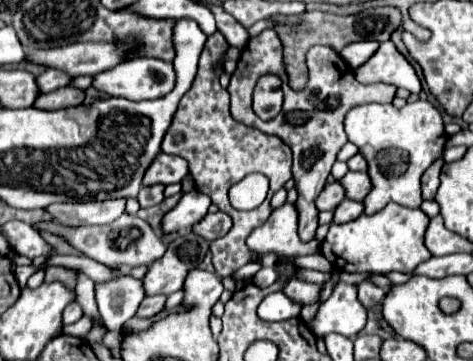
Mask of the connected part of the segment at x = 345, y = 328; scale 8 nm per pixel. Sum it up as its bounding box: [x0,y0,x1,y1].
[309,281,367,338]

